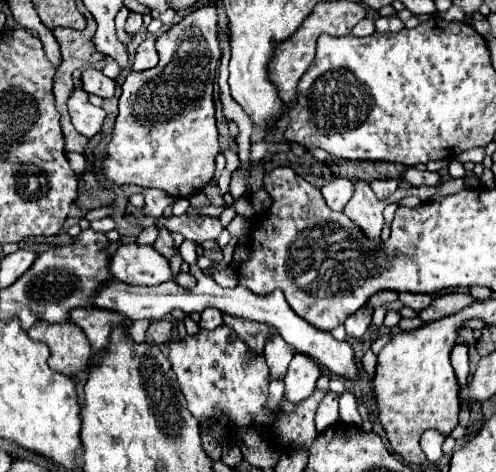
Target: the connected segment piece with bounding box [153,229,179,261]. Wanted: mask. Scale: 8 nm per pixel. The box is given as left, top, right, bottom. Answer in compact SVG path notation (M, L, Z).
M159 229L159 237L157 237L157 241L153 243L153 247L155 247L163 257L167 257L169 261L179 253L179 249L175 247L175 243L173 243L173 239L171 239L171 233L169 233L167 229Z

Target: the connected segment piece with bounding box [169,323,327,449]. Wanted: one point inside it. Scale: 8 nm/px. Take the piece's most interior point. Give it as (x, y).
(222, 381)

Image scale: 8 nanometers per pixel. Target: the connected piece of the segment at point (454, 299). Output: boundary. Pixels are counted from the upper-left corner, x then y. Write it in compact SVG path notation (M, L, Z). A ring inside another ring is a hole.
M445 293L445 295L435 297L427 309L419 311L417 317L425 323L431 323L451 313L459 313L465 305L471 305L471 303L473 303L473 297L469 293Z

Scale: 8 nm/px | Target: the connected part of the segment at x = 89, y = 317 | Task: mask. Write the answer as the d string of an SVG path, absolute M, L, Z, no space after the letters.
M77 307L69 311L69 321L79 325L91 347L95 351L101 351L109 345L109 331L119 325L119 323L129 323L129 319L125 319L121 313L115 311L105 311L105 309L97 309L97 307Z

